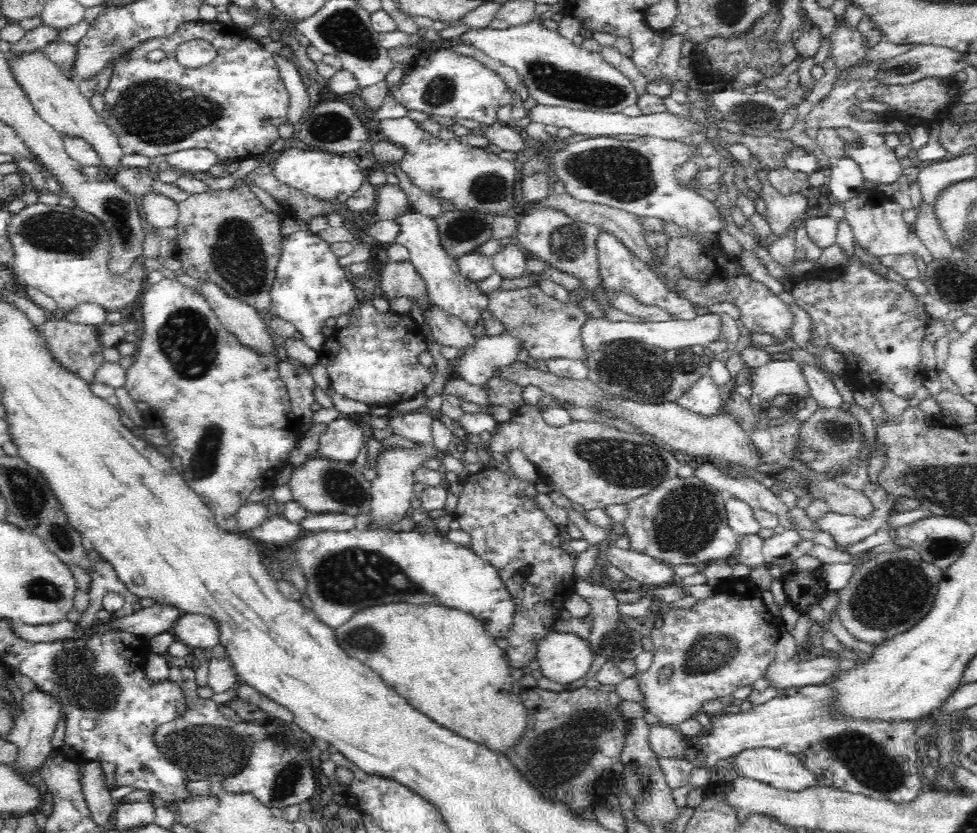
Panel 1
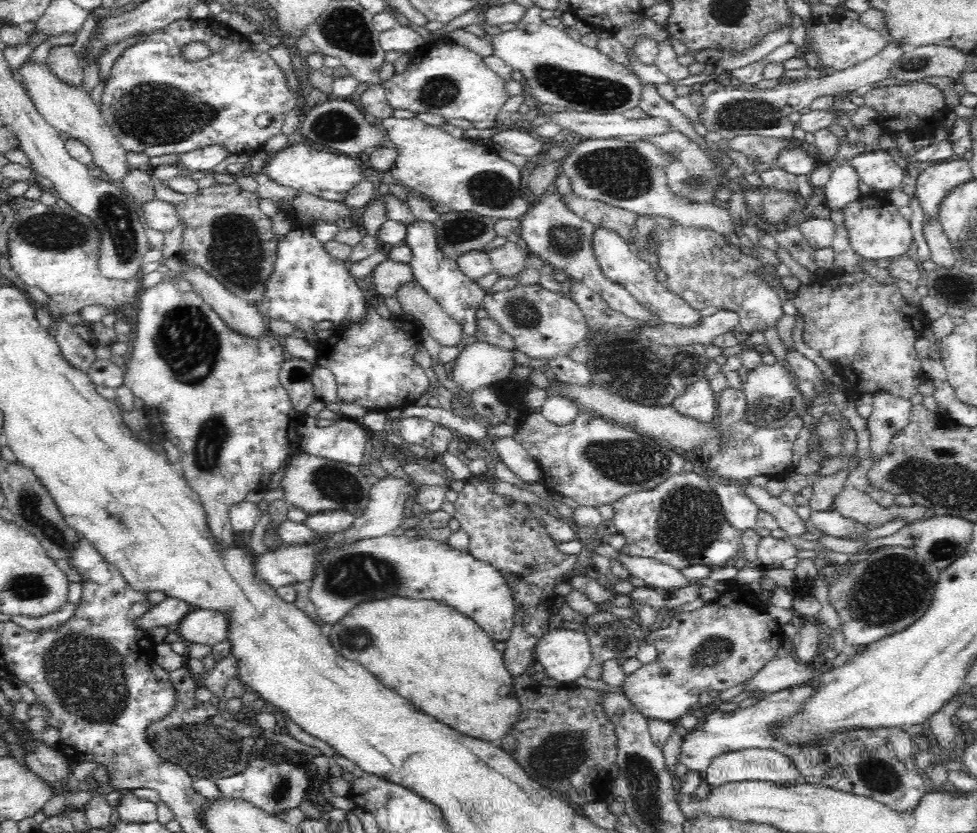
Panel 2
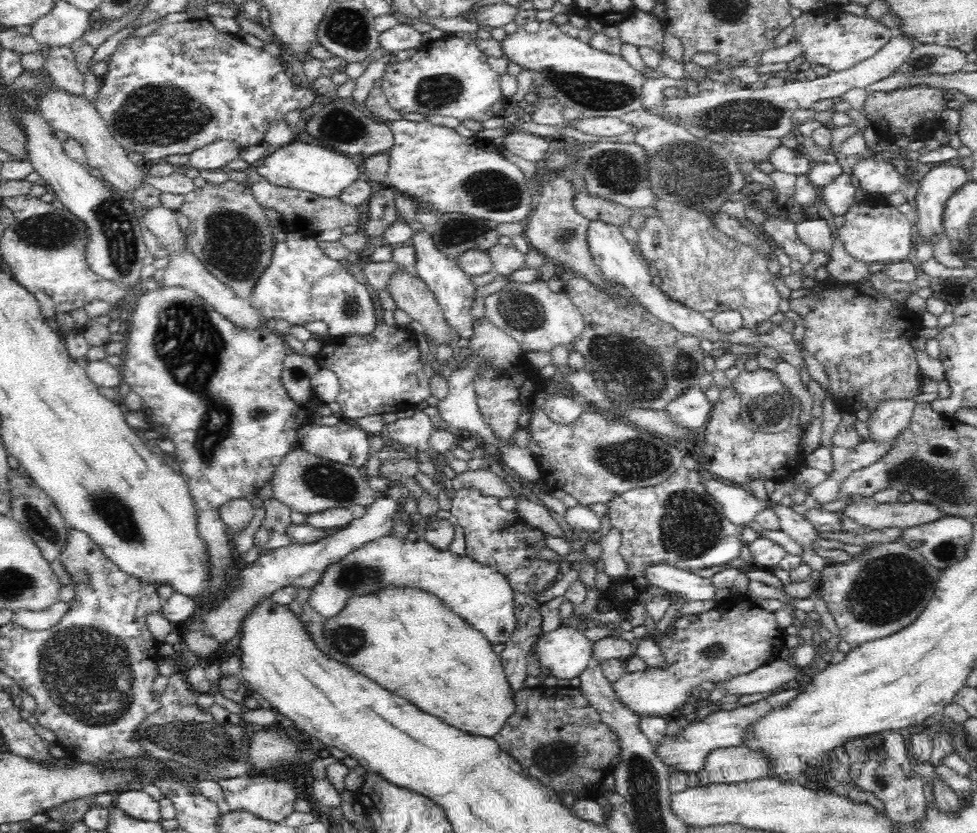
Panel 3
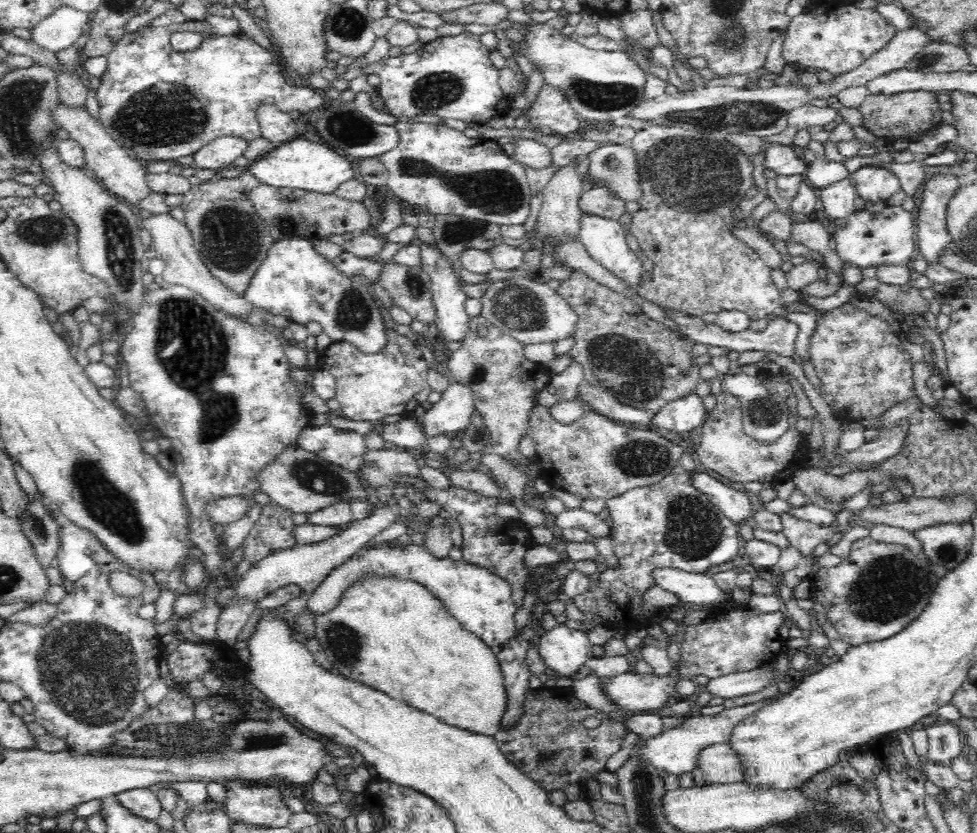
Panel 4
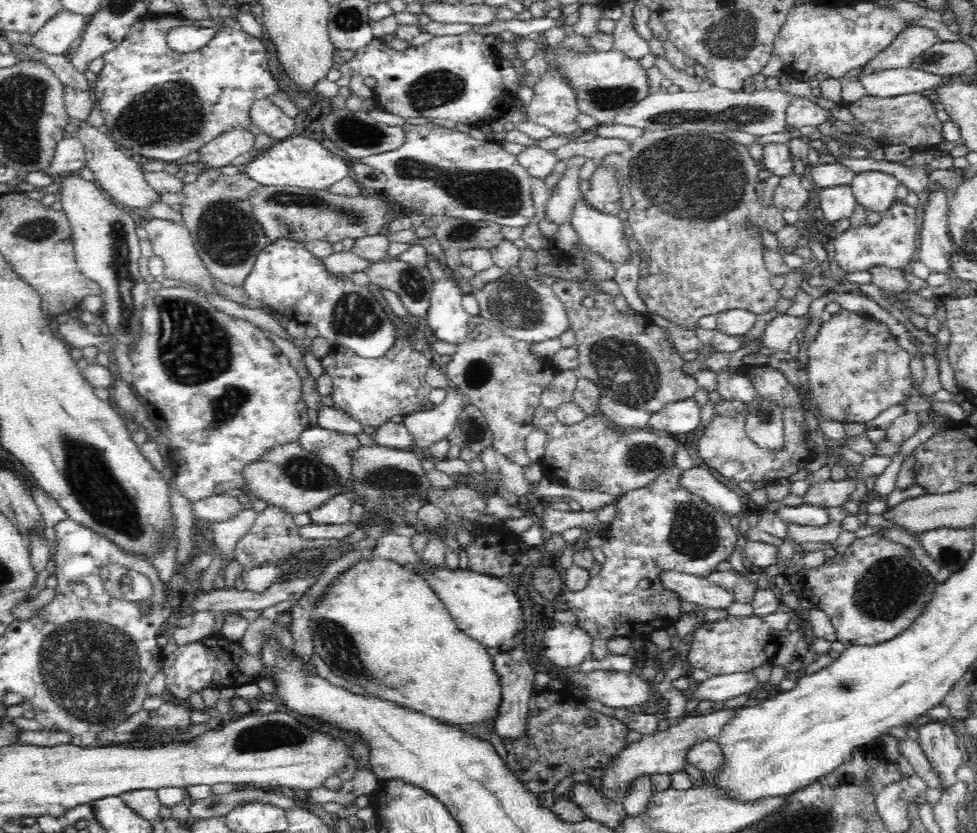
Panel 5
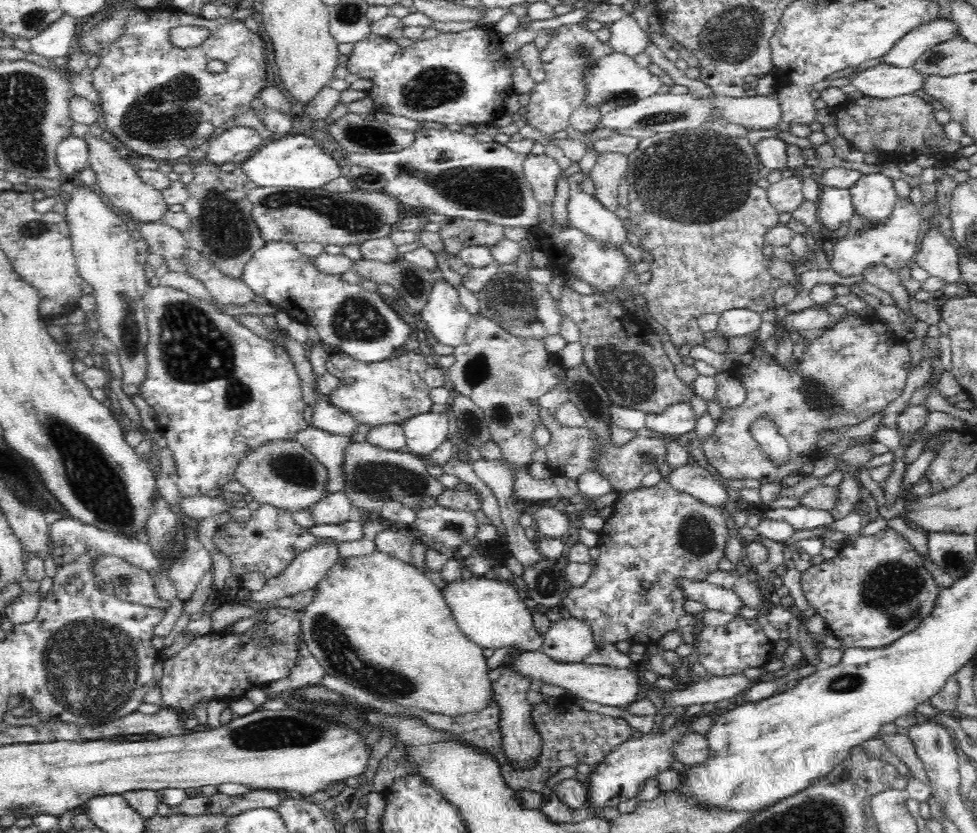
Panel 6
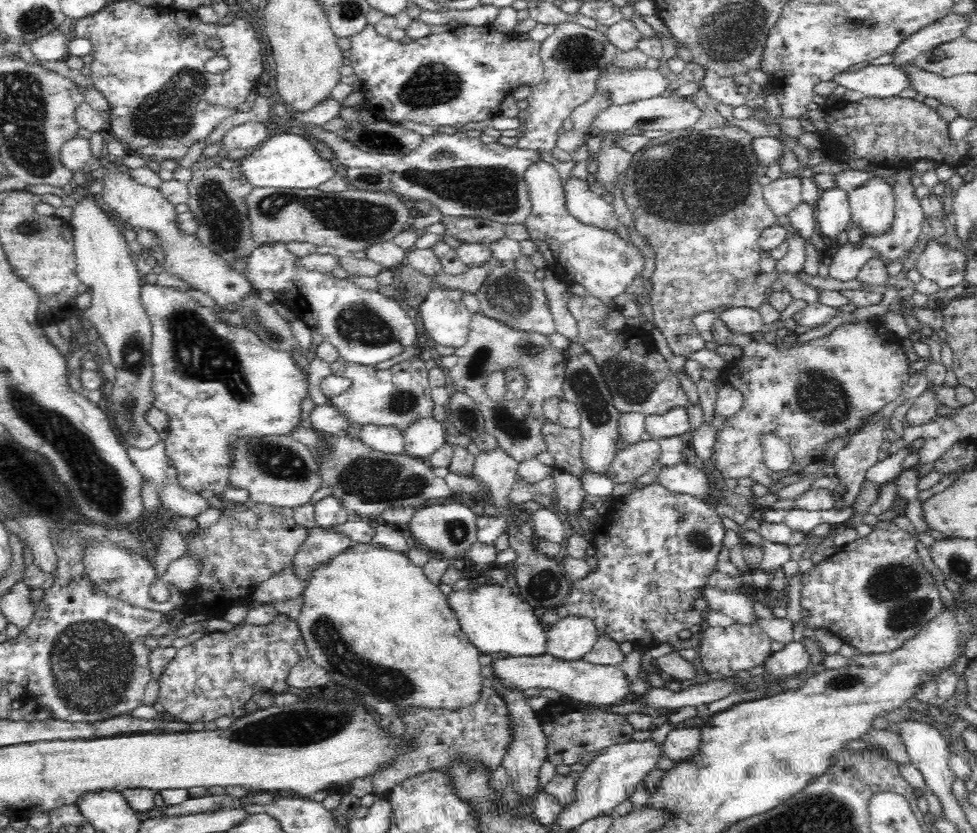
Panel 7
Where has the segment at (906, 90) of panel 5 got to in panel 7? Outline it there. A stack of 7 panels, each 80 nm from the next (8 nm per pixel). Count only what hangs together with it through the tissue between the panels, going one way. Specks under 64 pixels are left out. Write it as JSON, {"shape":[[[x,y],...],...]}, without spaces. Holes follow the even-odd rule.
{"shape":[[[893,63],[846,70],[834,76],[832,82],[872,99],[889,99],[899,96],[900,92],[909,88],[906,75],[894,67]]]}

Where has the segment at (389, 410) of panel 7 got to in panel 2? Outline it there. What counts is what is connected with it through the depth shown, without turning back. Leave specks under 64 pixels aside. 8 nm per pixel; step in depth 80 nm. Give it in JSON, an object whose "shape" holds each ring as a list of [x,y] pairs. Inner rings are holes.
{"shape":[[[373,307],[362,326],[350,326],[319,340],[316,366],[330,369],[338,383],[338,400],[356,404],[366,412],[408,408],[428,392],[430,380],[416,363],[415,354],[422,347],[420,327],[416,321],[402,318],[384,319]]]}

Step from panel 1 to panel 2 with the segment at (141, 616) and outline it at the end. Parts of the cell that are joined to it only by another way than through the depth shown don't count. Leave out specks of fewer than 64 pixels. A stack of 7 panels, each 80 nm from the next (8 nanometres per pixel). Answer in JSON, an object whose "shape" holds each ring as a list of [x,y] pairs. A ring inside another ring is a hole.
{"shape":[[[168,598],[160,604],[152,607],[152,610],[148,612],[139,621],[143,631],[151,632],[153,628],[164,626],[172,629],[191,614],[192,608],[188,602],[181,600],[180,598]]]}

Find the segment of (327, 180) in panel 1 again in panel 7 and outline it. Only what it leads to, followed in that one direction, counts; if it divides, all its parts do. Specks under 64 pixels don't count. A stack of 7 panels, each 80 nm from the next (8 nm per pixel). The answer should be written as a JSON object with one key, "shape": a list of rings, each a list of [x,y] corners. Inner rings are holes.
{"shape":[[[290,132],[270,136],[266,142],[251,150],[238,164],[243,177],[254,188],[308,189],[317,188],[335,176],[336,170],[328,160],[319,156],[309,140]]]}

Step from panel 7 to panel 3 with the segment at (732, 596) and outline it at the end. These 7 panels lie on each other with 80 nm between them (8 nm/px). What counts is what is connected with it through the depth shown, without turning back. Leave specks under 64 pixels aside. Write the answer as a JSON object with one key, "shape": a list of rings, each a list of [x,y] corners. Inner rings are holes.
{"shape":[[[662,565],[650,566],[644,572],[648,585],[664,589],[669,594],[683,598],[686,602],[706,603],[716,596],[711,578],[702,578],[688,571]]]}

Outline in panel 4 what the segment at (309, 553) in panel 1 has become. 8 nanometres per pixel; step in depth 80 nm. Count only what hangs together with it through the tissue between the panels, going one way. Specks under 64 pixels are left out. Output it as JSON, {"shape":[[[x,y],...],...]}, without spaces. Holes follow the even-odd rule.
{"shape":[[[381,543],[362,554],[353,555],[324,578],[319,588],[312,593],[307,606],[315,614],[332,610],[332,607],[338,604],[344,589],[348,588],[354,579],[366,573],[400,575],[420,582],[443,603],[446,611],[462,625],[464,631],[478,637],[490,649],[492,646],[515,640],[518,636],[514,615],[519,607],[513,600],[511,585],[507,580],[464,560],[454,562],[447,556],[438,560],[423,545],[416,544],[410,544],[406,548],[387,548],[385,543]]]}

